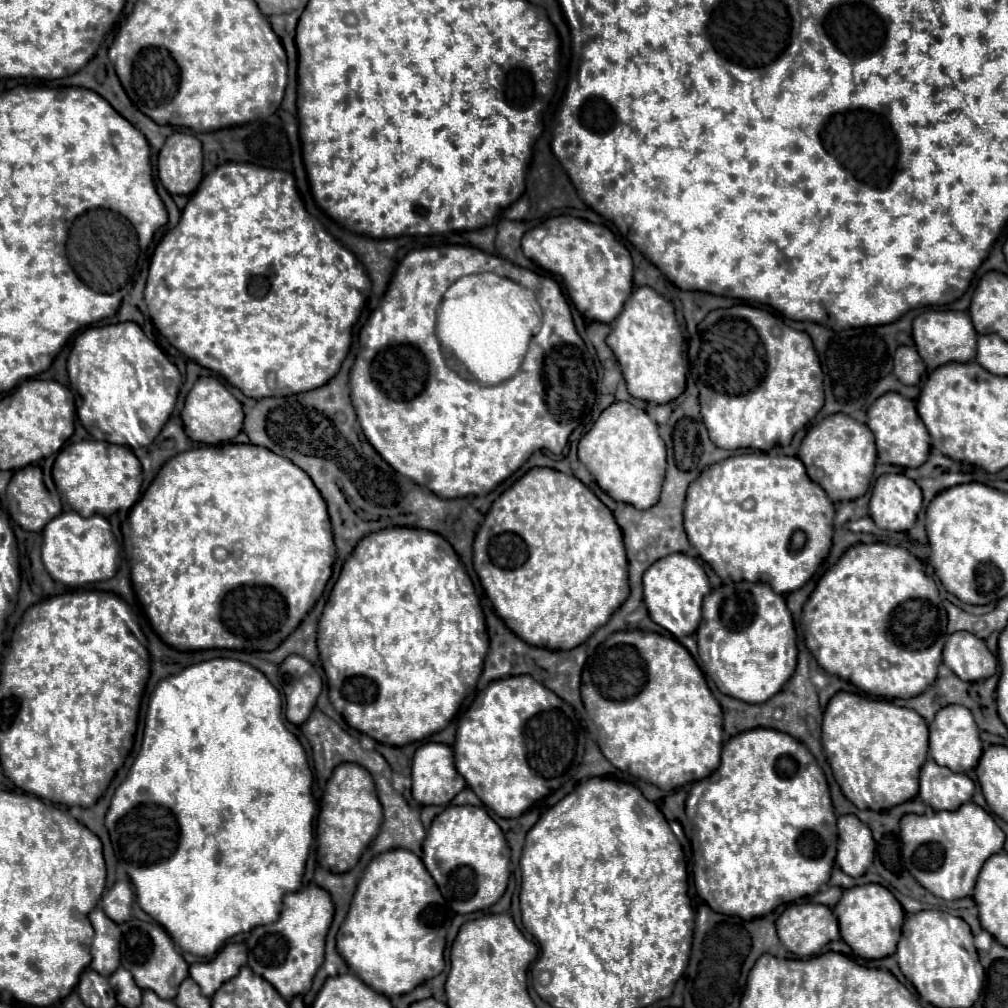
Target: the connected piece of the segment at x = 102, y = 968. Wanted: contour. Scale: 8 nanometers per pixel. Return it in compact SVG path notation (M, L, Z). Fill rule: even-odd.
M97 906L87 916L95 928L93 944L91 944L91 968L101 976L111 976L120 965L120 943L122 932L119 925L109 920L105 912Z

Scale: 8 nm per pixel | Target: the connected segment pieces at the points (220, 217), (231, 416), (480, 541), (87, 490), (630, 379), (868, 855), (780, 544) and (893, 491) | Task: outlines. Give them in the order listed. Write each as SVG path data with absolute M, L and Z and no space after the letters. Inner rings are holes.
M225 162L201 180L197 192L187 202L179 224L171 232L167 232L165 238L161 240L161 244L155 248L151 266L149 266L149 276L147 276L147 286L145 286L145 302L149 306L149 316L155 324L155 328L187 358L195 360L203 368L209 368L209 370L221 374L231 386L239 388L245 396L255 398L255 400L269 398L269 396L301 394L301 392L309 392L313 388L327 384L339 372L341 362L345 360L345 356L349 352L353 324L359 318L359 312L365 304L368 287L370 287L370 280L367 280L367 276L363 276L364 270L361 268L360 272L360 268L357 268L357 258L345 246L341 246L323 228L323 224L317 218L313 218L305 210L305 207L319 208L312 194L309 198L303 199L305 206L297 196L295 178L291 172L261 168L255 164Z
M203 376L195 382L191 392L187 394L185 408L181 412L181 420L185 432L191 440L203 444L219 444L233 440L243 428L243 408L241 402L213 376Z
M531 468L525 476L521 476L509 490L505 490L489 508L473 544L473 564L475 572L481 578L481 584L493 602L493 608L497 616L527 644L533 644L537 648L547 650L571 650L579 644L583 644L597 628L601 628L611 614L625 602L629 594L629 582L627 582L627 556L625 556L625 544L621 536L621 528L617 526L611 510L575 476L551 470L551 468Z
M81 440L61 448L53 464L53 482L65 502L81 516L93 514L111 516L113 512L127 512L141 494L141 462L127 446L105 444L99 440Z
M641 286L633 290L621 316L611 326L607 344L623 370L631 396L653 404L667 404L685 392L685 340L673 304L653 288Z
M839 816L839 846L837 846L837 866L857 878L863 876L875 856L875 842L867 824L863 824L857 816Z
M746 451L705 468L705 472L701 472L701 476L687 490L683 514L685 532L691 546L695 546L699 556L721 578L763 582L777 594L789 594L801 588L829 554L835 508L825 490L809 480L799 458Z
M881 474L871 490L869 516L891 532L907 532L921 510L921 488L905 474Z

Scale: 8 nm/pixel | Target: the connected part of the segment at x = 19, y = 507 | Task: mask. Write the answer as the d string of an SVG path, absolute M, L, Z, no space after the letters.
M25 466L13 474L7 486L7 500L11 518L29 532L41 532L62 510L60 497L45 488L39 466Z

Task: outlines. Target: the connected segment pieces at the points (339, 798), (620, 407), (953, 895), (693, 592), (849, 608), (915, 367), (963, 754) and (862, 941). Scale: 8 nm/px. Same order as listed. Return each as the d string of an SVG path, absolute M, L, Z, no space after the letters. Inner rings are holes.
M339 764L333 770L321 798L321 810L317 816L317 856L319 864L331 872L347 872L363 854L365 846L379 832L381 826L381 804L375 794L375 782L371 774L359 764Z
M613 402L601 412L593 428L579 442L579 460L593 474L599 488L615 502L645 510L659 500L667 468L665 442L657 432L657 424L645 410L635 408L629 402Z
M965 802L953 812L905 814L899 822L899 828L903 842L903 868L923 888L945 900L959 900L969 896L983 862L999 852L1005 844L1005 832L995 824L993 816L975 802Z
M669 554L651 564L643 574L643 602L649 610L649 616L675 638L695 634L701 620L701 602L709 592L711 586L705 570L687 554Z
M855 544L851 546L817 582L813 594L809 596L805 608L803 608L803 632L805 632L805 644L811 650L811 654L817 658L819 666L825 668L829 674L835 674L851 684L855 684L859 690L879 696L879 698L913 698L921 694L925 688L929 688L935 678L937 678L937 668L941 664L941 650L947 642L947 620L945 616L941 618L941 600L939 600L939 590L935 580L929 578L921 570L921 562L911 556L905 548L901 546L889 546L889 544Z
M909 346L897 348L897 352L893 356L893 364L895 364L893 372L903 384L917 384L921 374L925 372L925 364L919 358L917 350L909 348Z
M945 706L935 714L935 720L929 724L929 754L937 764L953 772L967 772L977 766L981 740L973 714L965 706Z
M865 884L865 886L853 886L847 888L839 900L839 904L833 908L837 920L839 920L839 930L841 938L849 944L852 954L855 957L885 958L895 954L897 950L897 940L901 936L905 912L897 898L883 886L879 884Z

